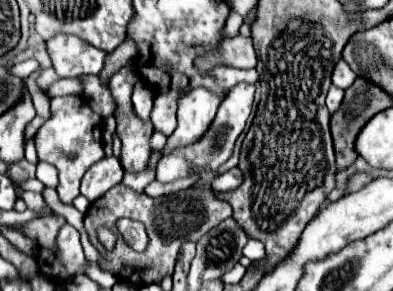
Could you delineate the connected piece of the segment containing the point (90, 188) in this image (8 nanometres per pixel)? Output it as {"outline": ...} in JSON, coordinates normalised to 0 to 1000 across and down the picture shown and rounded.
{"outline":[[[265,540],[244,567],[234,567],[234,581],[224,581],[224,595],[214,595],[204,656],[224,691],[244,691],[275,649],[300,636],[310,622],[310,601],[316,601],[316,588],[310,588],[305,553],[295,540]]]}

